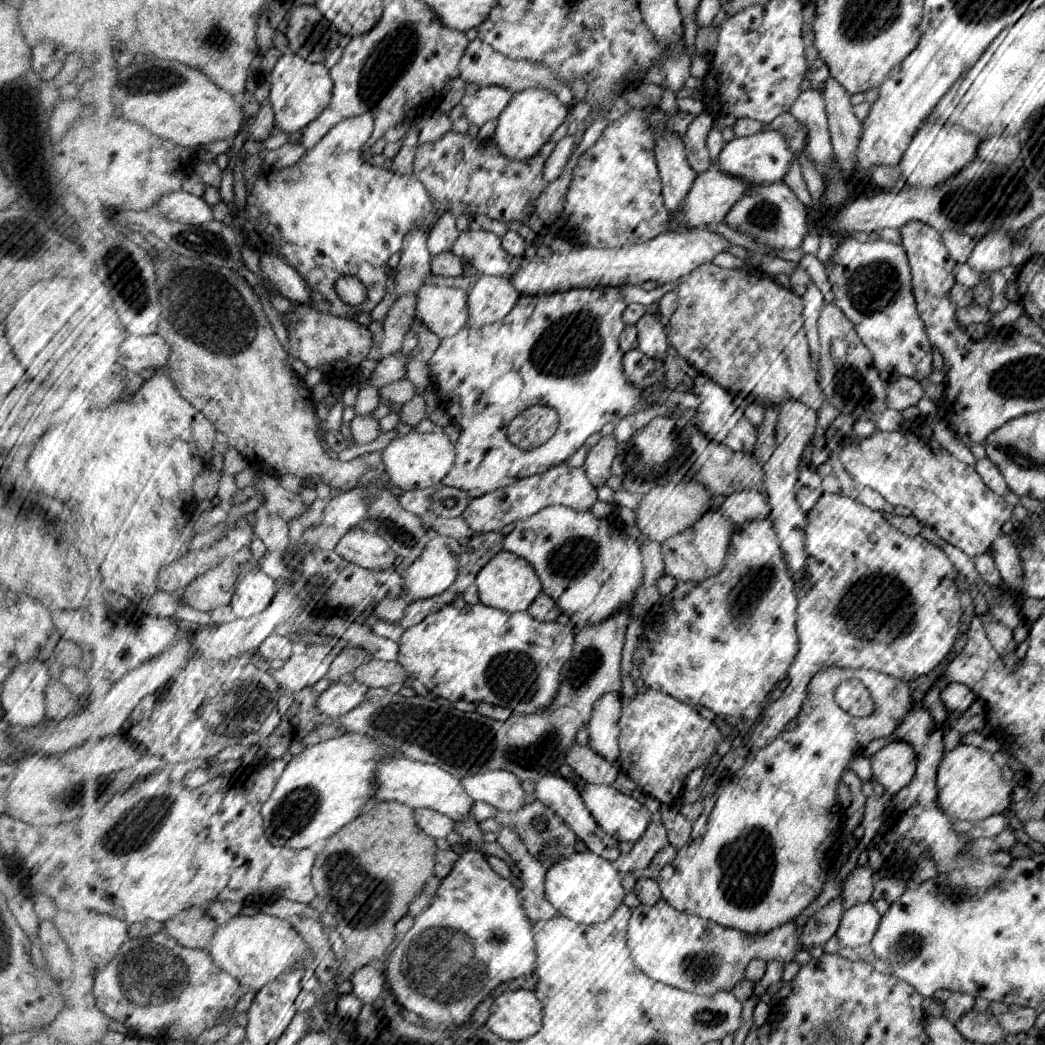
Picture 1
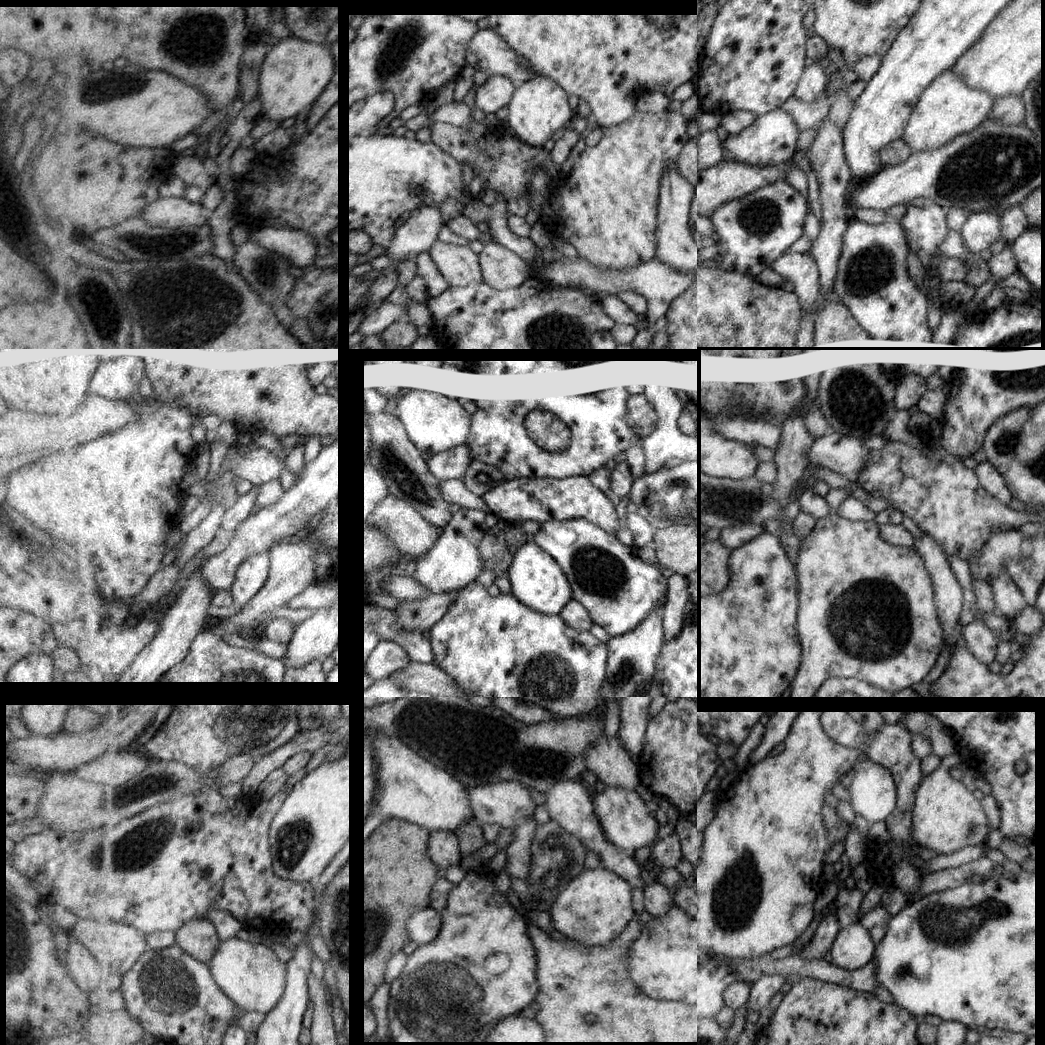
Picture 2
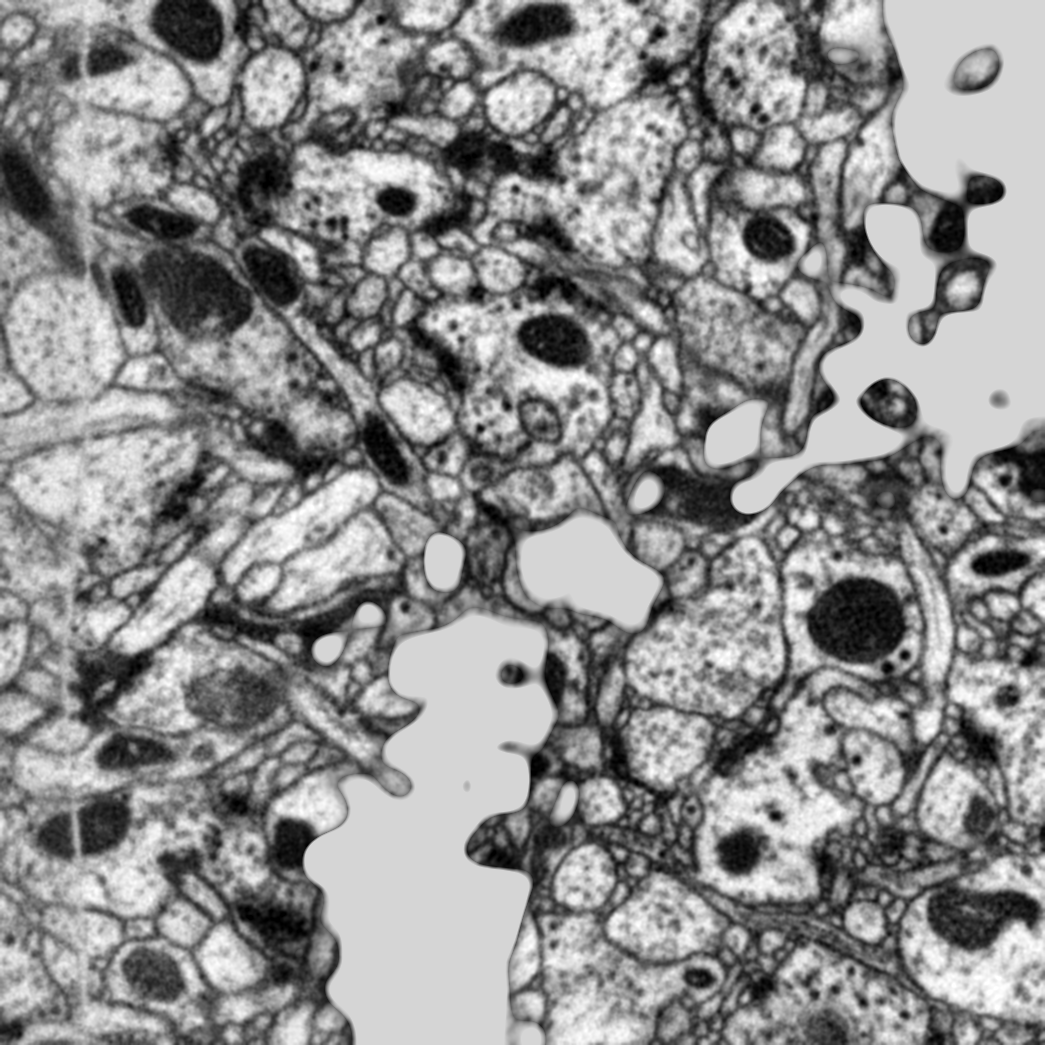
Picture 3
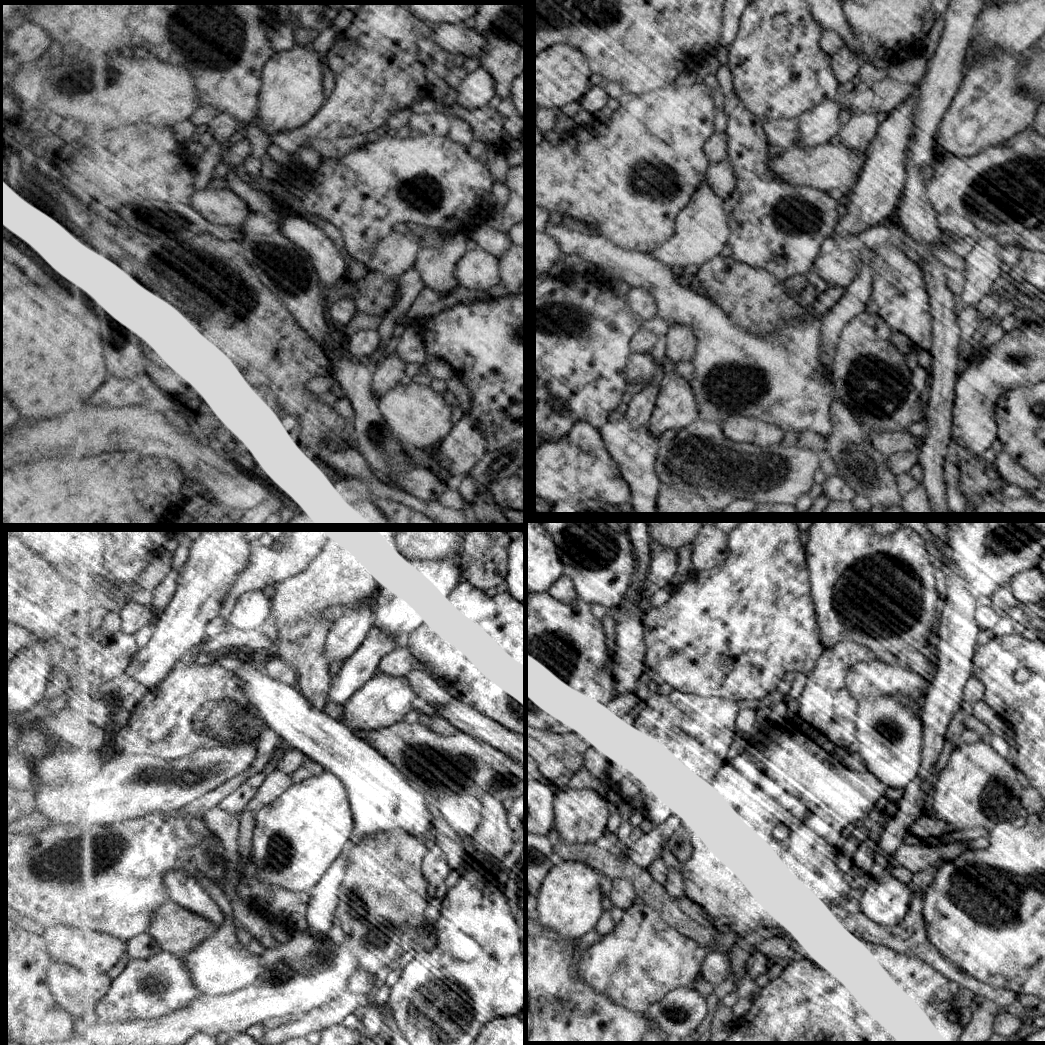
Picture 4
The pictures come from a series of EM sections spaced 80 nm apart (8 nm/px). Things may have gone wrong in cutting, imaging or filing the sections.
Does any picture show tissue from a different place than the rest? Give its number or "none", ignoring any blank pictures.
none

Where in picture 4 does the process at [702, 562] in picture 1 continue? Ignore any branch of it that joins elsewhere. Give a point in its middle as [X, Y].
[711, 547]

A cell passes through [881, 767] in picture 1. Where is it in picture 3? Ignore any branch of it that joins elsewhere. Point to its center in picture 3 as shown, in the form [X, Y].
[877, 768]

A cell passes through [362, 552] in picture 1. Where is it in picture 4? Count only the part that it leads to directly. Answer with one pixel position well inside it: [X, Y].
[418, 539]

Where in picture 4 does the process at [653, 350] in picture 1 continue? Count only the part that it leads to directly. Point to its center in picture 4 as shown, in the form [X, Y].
[678, 406]

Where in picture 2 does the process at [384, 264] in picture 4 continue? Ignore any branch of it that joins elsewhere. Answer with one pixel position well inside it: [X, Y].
[419, 233]

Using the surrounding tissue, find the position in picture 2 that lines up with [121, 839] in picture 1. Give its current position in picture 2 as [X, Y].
[140, 848]

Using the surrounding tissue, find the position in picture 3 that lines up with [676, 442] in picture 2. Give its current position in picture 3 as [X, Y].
[665, 425]

